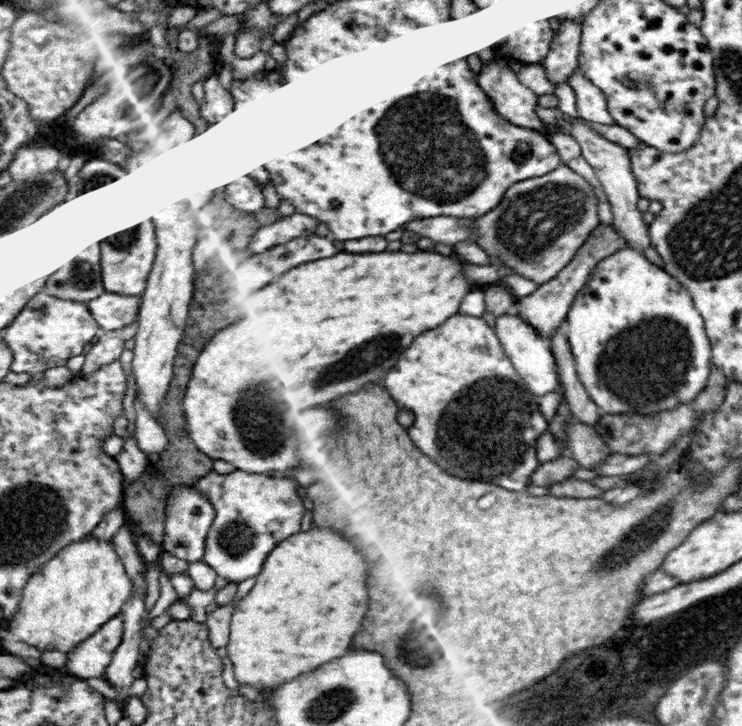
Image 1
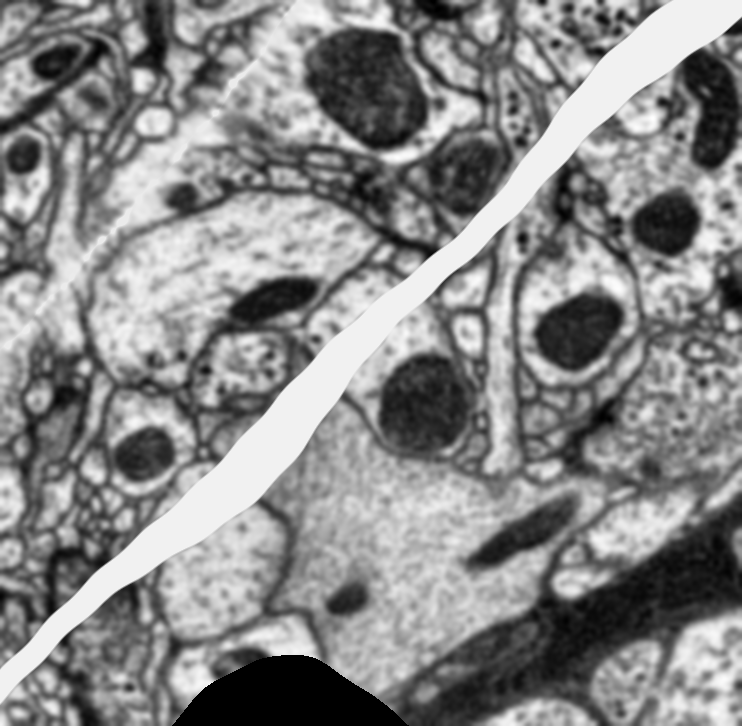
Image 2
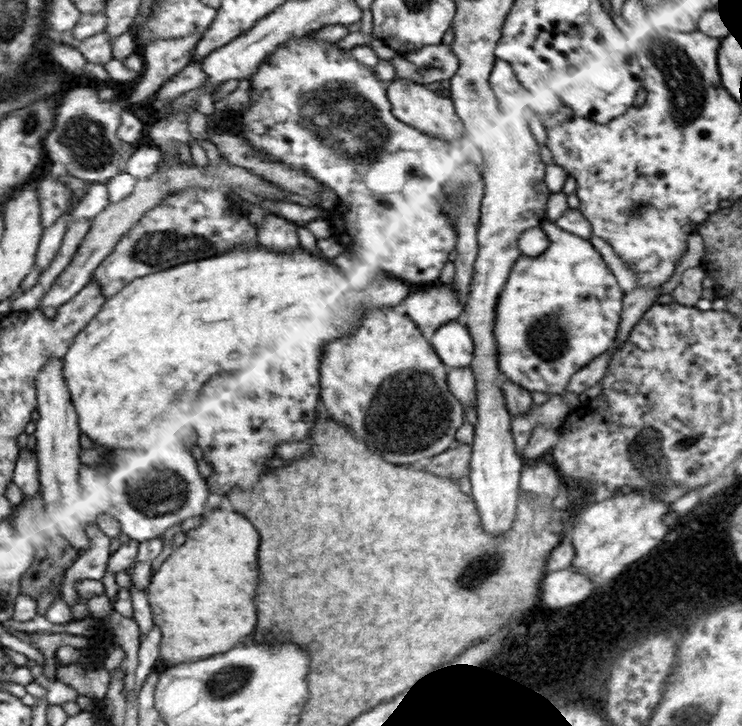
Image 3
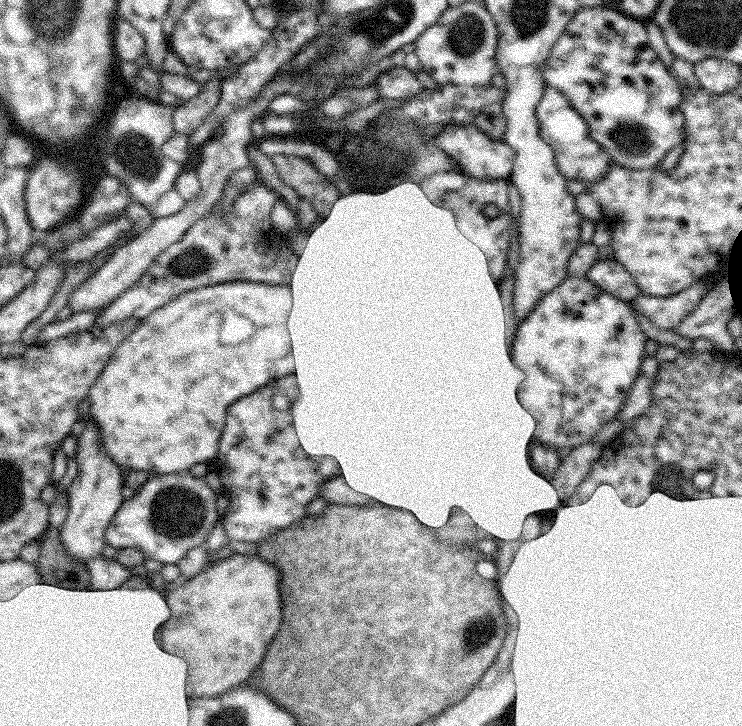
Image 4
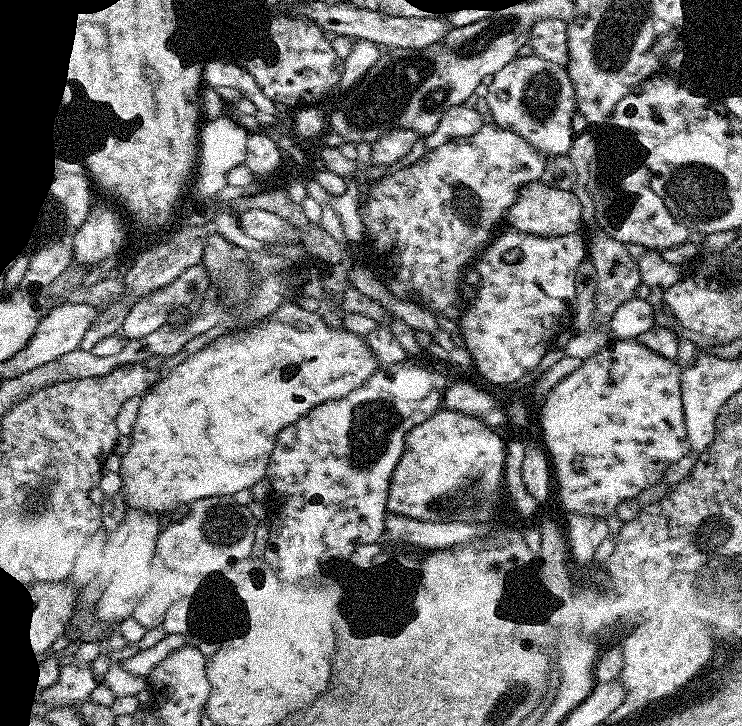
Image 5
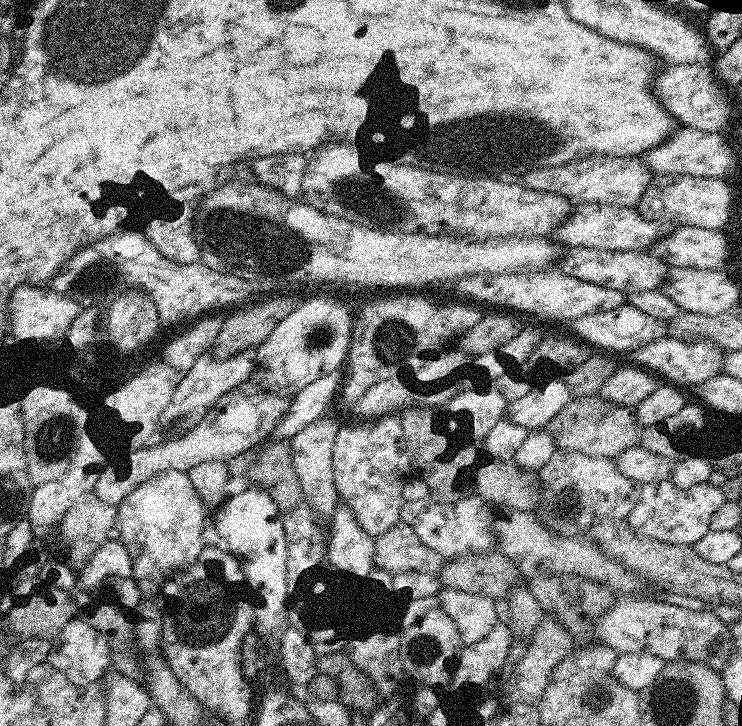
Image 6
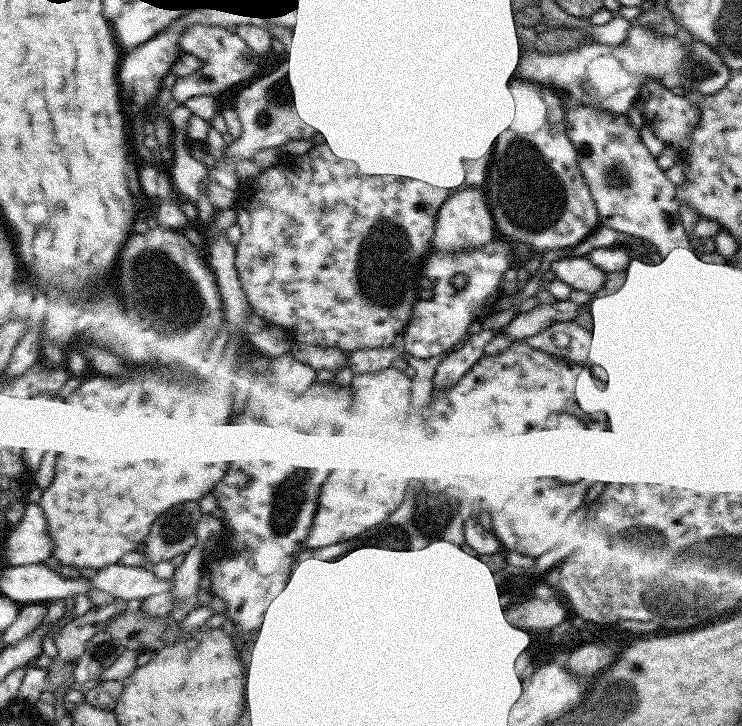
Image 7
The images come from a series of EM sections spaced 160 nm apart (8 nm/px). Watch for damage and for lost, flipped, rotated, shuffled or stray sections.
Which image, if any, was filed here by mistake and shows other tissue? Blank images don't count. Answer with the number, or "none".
6

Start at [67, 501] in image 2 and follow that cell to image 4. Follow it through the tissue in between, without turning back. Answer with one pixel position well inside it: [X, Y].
[174, 514]

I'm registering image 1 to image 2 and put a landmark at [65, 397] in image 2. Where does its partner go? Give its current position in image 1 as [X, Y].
[154, 478]

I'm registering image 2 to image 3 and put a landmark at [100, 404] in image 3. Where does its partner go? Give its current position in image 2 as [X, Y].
[109, 350]

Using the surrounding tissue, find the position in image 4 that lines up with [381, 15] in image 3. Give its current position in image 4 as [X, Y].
[431, 39]

